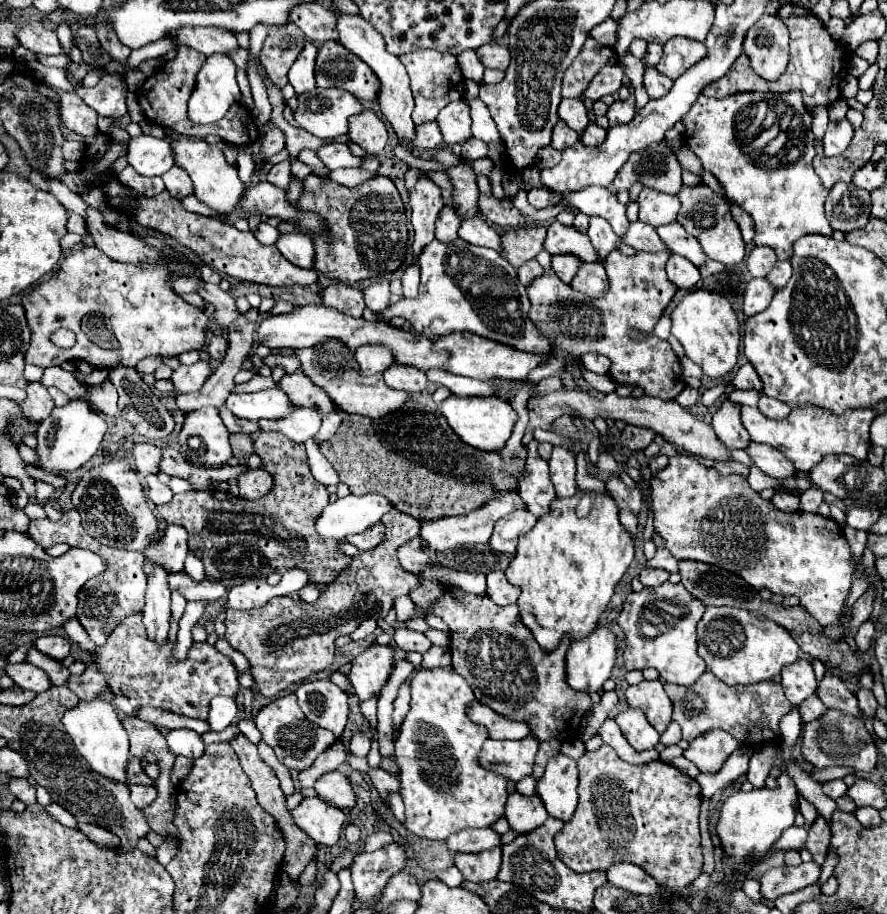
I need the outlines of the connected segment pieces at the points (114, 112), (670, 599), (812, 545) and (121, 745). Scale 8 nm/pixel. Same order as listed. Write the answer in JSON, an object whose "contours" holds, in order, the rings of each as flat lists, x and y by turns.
{"contours":[[[105,73,93,89,85,89,83,99,87,99,87,105,93,107,99,115,119,121,127,115,125,89,125,83,117,75]],[[665,581,659,587,645,587,641,593,629,593,623,605,617,623,621,625,627,647,623,651,625,667,631,669,647,669,653,667,659,671,661,681,691,685,695,683,703,671,705,663,697,653,697,635,695,625,701,619,705,605,699,603,683,583]],[[673,455,669,465,651,477,651,501,655,513,655,531,665,539,665,547,677,559,693,559,723,567,745,579,757,591,769,589,777,595,797,595,801,605,823,625,837,627,845,609,845,599,853,581,853,559,843,529,829,517,817,513,785,513,749,487,749,481,737,473,721,475,691,455]],[[93,699,89,703,79,703,77,707,69,709,63,715,63,725,69,737,73,739,73,745,77,753,89,763,89,767,117,783,127,785,127,759,129,759,129,737,125,727,121,725,121,719,115,711,115,707,109,701]]]}

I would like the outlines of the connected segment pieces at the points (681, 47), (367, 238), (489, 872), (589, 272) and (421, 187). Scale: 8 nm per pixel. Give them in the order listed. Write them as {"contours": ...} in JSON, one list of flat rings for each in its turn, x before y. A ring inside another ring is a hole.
{"contours":[[[673,37,665,43,665,53,657,69,667,77,677,79,687,67,703,59,703,55,707,55,705,43,699,43,687,37]],[[309,175,305,193,299,197,299,207,317,211,331,227,331,243,315,237,315,269,333,281,357,283,361,279,381,277,395,271,407,251,407,217,397,187,389,177,375,175,353,189,339,185,327,177]],[[493,847,483,853,457,853,455,865,467,881,483,883,497,877,501,869,501,847]],[[583,263,571,281,571,287,589,297,601,297,609,289,609,279,601,263]],[[427,173,421,175,417,185,413,187,409,195,411,205,411,223,415,229,413,239,413,255,417,257,433,239,435,239,435,221,443,209,443,199,439,187,427,177]]]}

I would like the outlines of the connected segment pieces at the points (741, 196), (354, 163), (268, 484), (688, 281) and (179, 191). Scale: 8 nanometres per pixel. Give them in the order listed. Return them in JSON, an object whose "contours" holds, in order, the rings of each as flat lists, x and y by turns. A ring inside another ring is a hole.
{"contours":[[[799,91,775,95,775,93,739,93,725,99,713,99,707,95,699,95,699,99,691,105,687,115,683,117,685,123,685,143,687,147,701,159,703,167,711,171,721,187,725,189,727,197,743,207,751,219,755,221,755,245,771,247,779,259,789,259,793,253,793,243,807,233,821,233,831,237,833,229,823,213,823,203,827,197,827,189,823,187,819,175,813,169,813,141,815,135,811,131,811,113,805,109],[777,101,785,103,785,117,781,119,781,129,787,133,787,143,777,155,767,155,763,147,763,119,767,111,777,105]],[[331,143,317,151,319,159,325,163,329,171,339,167,361,167,361,157,355,157,347,143]],[[253,469,247,475,239,477,239,497,243,499,261,499,273,489,273,477,265,469]],[[671,255,667,261,667,275,669,281,673,281,677,287,681,289,693,289,697,285,697,281,701,279,699,269,689,261,683,259,681,255]],[[173,165,167,173,161,175,167,191,173,195,173,197,185,197,185,195,191,195,193,193,193,187,191,187,191,179,187,175,187,171,179,165]]]}

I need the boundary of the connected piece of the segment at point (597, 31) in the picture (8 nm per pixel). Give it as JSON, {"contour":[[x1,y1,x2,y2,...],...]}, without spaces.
{"contour":[[609,17,609,19,605,19,603,23,599,23,599,25,595,25,591,29,591,37,597,43,603,43,603,47,613,47,613,43,615,43,615,31,617,31,617,23]]}

